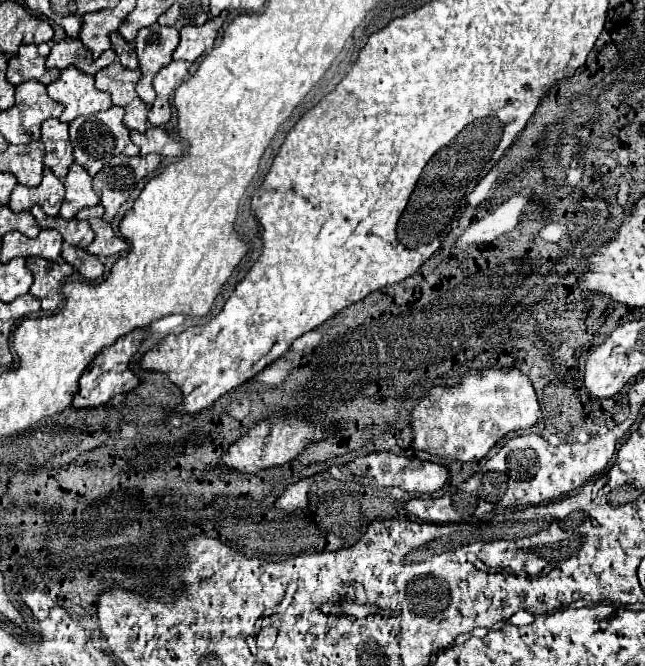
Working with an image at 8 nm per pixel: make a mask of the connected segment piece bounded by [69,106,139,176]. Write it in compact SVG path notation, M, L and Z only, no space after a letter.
M111 106L107 112L79 116L69 124L69 138L71 138L71 144L73 144L75 162L81 164L87 170L89 176L95 176L99 172L101 160L105 156L117 156L117 154L137 156L139 154L139 148L129 138L129 128L123 126L121 120L123 120L121 106Z

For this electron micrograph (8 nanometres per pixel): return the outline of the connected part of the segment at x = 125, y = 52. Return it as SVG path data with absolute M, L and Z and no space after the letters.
M119 32L111 34L111 44L113 44L113 50L117 52L117 60L125 68L129 68L129 70L137 70L139 68L139 60L137 60L137 54L135 54L133 46L129 42L125 42Z

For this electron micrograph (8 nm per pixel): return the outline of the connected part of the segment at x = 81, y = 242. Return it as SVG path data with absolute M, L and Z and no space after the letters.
M33 206L33 208L31 208L31 214L33 214L33 218L37 220L37 224L39 224L41 228L57 230L57 232L63 236L63 240L65 240L67 244L71 244L71 246L77 246L77 248L83 248L83 250L85 250L85 248L93 242L93 238L95 238L93 230L91 230L85 222L81 222L81 220L77 220L77 218L73 218L73 220L65 220L65 218L61 218L61 216L49 218L49 216L45 216L45 212L41 210L41 206Z

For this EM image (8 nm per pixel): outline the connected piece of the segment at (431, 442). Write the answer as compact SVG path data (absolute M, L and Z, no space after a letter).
M481 368L453 388L439 386L431 392L433 396L413 408L413 448L435 456L451 456L461 462L479 460L509 432L531 428L539 420L539 402L531 380L517 368Z

